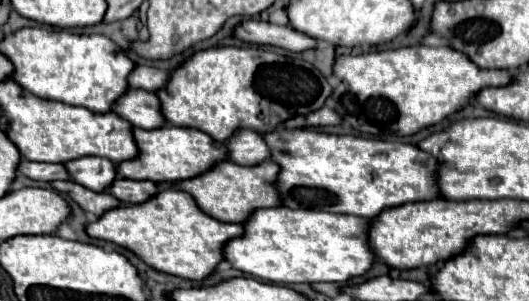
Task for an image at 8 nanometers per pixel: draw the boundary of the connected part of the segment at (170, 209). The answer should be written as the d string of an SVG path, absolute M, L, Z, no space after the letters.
M161 189L157 195L137 205L119 205L105 211L97 221L87 223L85 231L89 237L111 241L119 247L129 249L149 267L177 275L183 279L199 281L205 279L221 257L221 243L241 235L241 225L221 223L205 215L193 201L189 193L175 189Z

